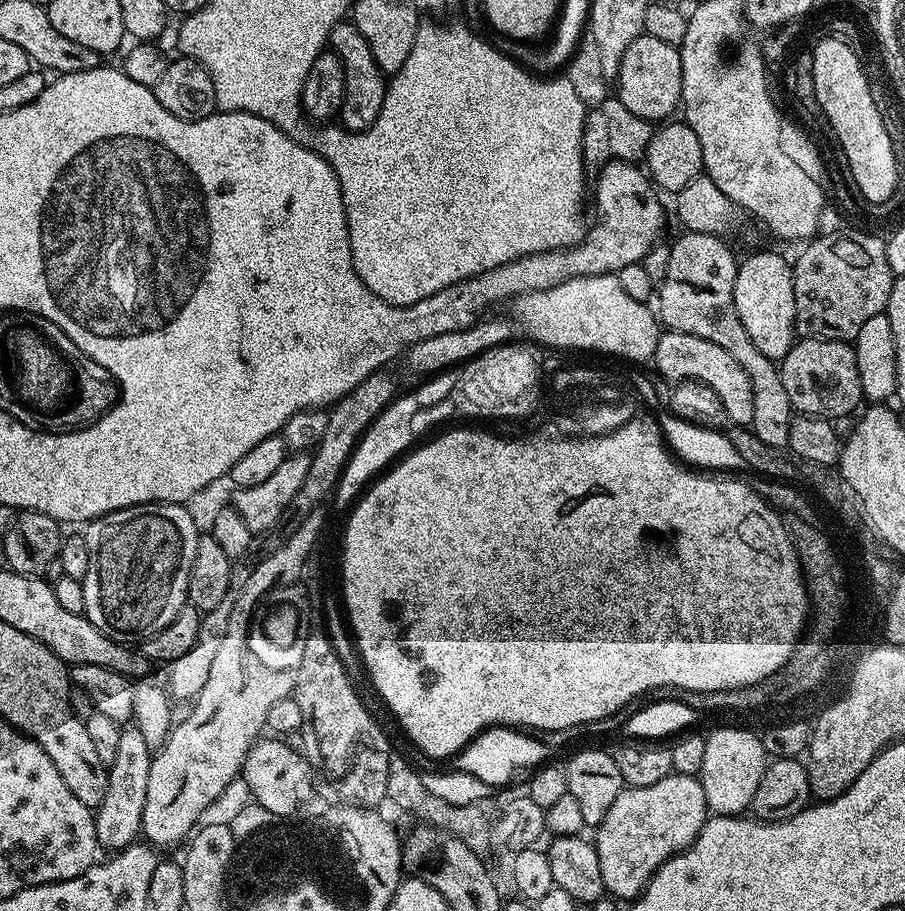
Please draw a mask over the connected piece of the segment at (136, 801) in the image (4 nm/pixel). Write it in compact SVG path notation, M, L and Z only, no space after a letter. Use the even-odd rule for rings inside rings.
M135 726L121 727L120 737L118 738L118 751L114 757L114 762L107 765L108 785L106 786L106 798L94 810L96 817L96 843L101 849L119 850L137 843L141 839L144 823L142 814L146 810L146 786L150 786L150 766L154 748L148 745L145 729Z

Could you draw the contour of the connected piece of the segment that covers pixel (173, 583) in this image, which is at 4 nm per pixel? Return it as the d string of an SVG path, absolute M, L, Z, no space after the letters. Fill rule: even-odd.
M135 504L132 508L123 508L117 512L100 516L87 525L83 535L86 538L86 546L90 546L90 570L86 570L86 578L82 582L85 592L83 615L87 616L90 622L94 622L94 626L98 626L102 634L114 638L120 644L135 645L137 642L146 641L154 634L158 634L158 630L170 626L170 622L174 622L177 614L188 604L188 583L201 533L196 532L196 520L186 509L184 504Z

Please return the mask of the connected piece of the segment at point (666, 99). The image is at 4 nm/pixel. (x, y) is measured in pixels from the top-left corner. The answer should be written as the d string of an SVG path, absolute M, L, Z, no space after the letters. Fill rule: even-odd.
M642 35L630 42L626 54L622 54L622 66L614 81L620 87L618 98L622 105L638 118L653 122L664 122L672 111L681 107L682 62L680 49L675 44L667 44L658 38Z

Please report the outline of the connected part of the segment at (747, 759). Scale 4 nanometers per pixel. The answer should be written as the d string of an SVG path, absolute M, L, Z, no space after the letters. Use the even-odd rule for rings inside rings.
M716 728L707 733L702 768L698 775L709 813L738 816L747 813L766 767L763 739L744 728Z

